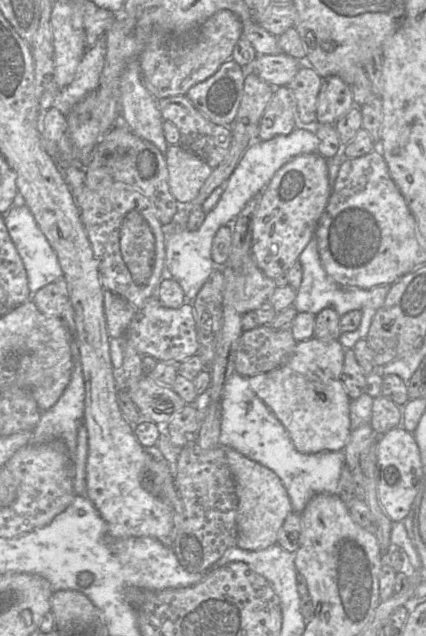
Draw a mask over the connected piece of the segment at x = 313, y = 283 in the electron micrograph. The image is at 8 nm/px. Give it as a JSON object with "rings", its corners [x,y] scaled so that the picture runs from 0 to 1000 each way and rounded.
{"rings":[[[739,373],[725,379],[716,392],[704,399],[700,410],[709,418],[711,437],[709,445],[695,459],[688,481],[700,492],[723,491],[737,495],[744,495],[763,484],[782,484],[798,498],[826,487],[847,489],[850,500],[843,514],[833,520],[800,524],[796,530],[796,538],[810,549],[829,547],[840,535],[859,531],[876,498],[887,486],[899,480],[918,447],[897,447],[871,454],[808,453],[789,447],[768,432],[758,421]]]}

